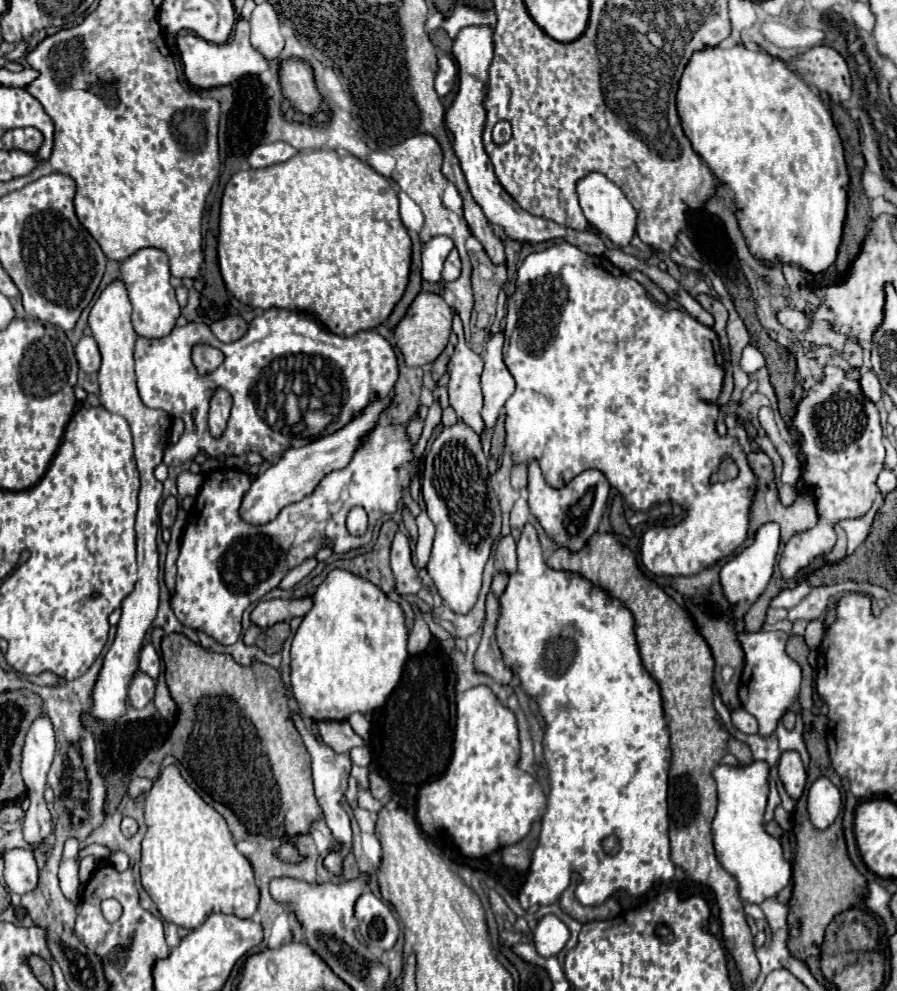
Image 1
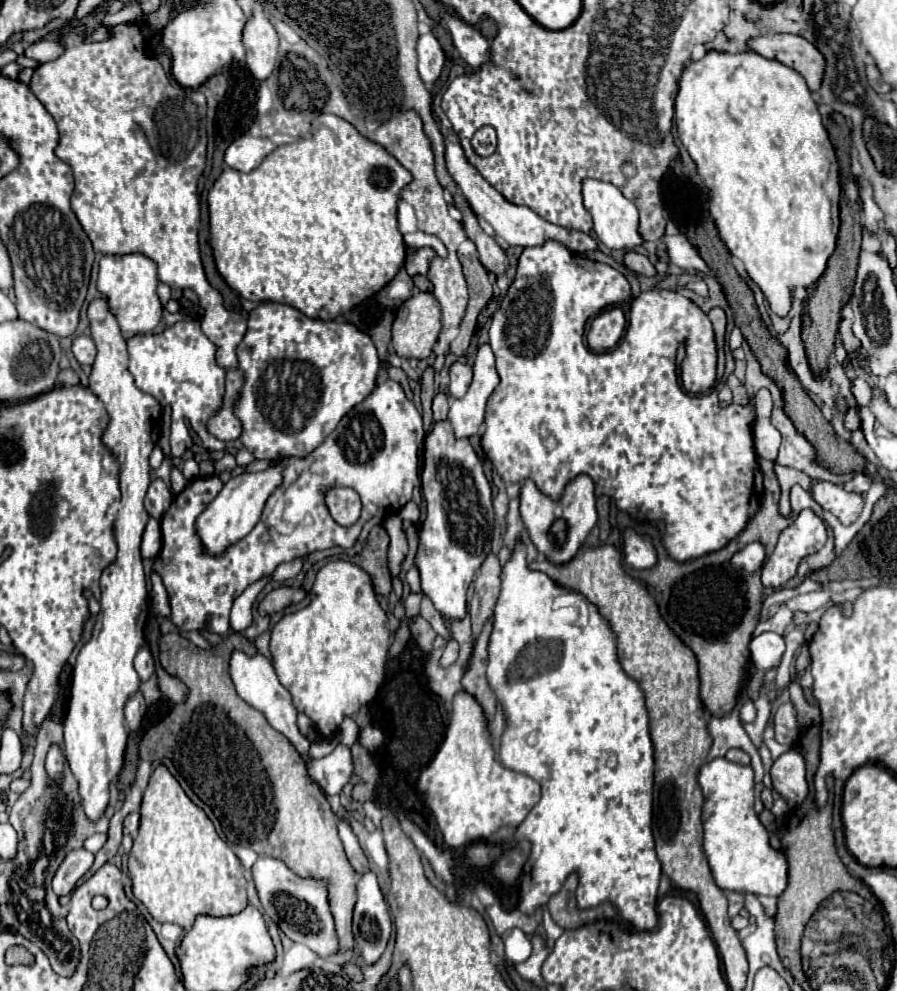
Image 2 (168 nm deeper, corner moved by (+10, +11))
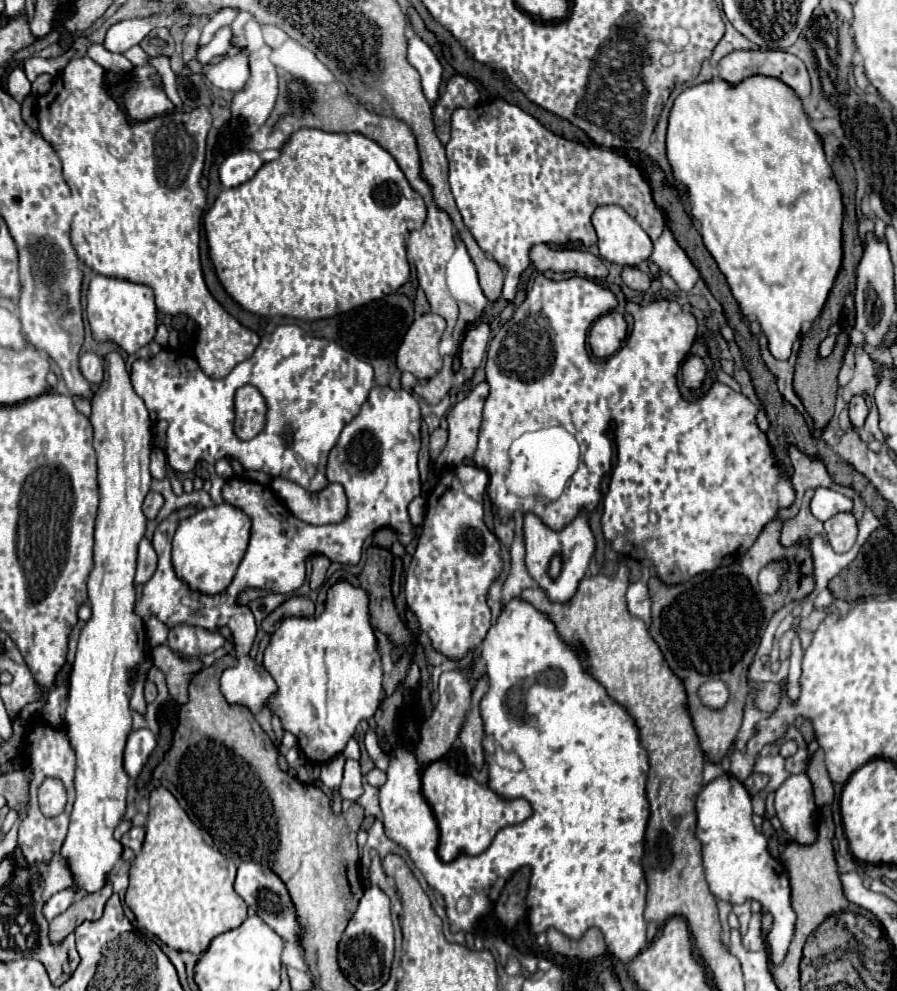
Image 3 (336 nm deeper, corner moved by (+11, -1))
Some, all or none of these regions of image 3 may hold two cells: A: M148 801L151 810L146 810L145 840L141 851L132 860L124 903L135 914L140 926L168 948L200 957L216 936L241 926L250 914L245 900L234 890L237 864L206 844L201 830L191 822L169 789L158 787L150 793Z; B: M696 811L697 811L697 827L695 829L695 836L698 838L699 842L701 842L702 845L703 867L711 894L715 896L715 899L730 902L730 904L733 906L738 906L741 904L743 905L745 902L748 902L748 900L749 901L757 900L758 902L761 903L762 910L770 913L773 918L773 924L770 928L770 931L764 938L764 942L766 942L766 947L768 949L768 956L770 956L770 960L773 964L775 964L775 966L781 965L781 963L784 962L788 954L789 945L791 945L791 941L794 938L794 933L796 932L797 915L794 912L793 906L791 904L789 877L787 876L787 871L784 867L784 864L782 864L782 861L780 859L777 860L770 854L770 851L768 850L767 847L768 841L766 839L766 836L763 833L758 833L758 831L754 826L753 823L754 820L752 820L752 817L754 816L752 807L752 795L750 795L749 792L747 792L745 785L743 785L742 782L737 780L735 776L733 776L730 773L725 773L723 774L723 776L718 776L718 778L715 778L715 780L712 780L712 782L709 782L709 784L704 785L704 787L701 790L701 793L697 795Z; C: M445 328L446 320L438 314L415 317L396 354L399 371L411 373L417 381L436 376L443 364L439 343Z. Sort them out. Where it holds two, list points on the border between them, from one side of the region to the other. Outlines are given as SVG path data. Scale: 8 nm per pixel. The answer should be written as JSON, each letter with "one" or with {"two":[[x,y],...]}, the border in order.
{"A":"one","B":"one","C":"one"}

